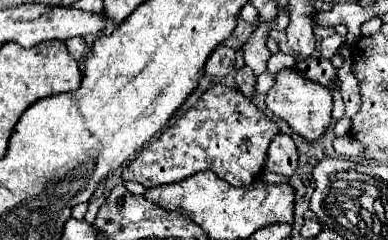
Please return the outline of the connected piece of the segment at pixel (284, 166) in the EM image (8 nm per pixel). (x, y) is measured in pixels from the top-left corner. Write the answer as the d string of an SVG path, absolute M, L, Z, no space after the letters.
M279 133L269 149L267 149L267 157L265 157L265 167L271 173L279 173L285 177L291 177L297 169L297 149L295 143L291 139L291 135L283 135Z

